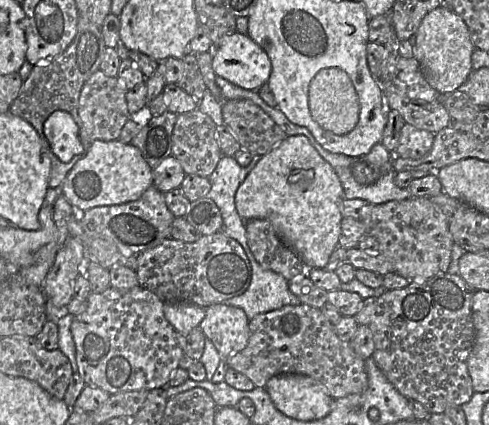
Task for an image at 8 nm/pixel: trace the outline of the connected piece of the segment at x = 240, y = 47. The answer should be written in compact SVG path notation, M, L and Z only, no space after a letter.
M234 34L222 38L218 47L213 49L212 68L216 75L243 89L256 91L267 83L271 74L271 62L266 52L247 34Z

